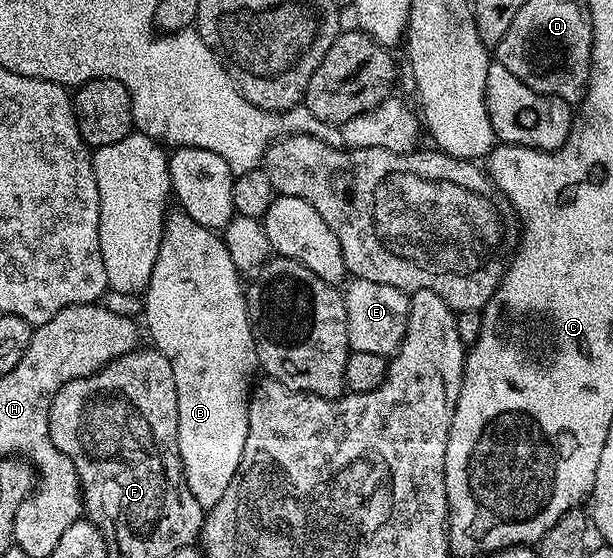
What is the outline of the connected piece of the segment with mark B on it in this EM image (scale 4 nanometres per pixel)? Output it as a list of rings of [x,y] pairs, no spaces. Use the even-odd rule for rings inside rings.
[[[175,210],[163,221],[163,237],[161,238],[161,250],[157,250],[157,262],[153,262],[153,274],[147,283],[147,291],[143,296],[142,319],[147,320],[145,332],[151,335],[150,343],[158,348],[165,358],[171,361],[173,366],[173,382],[177,382],[177,446],[179,457],[183,463],[183,477],[189,486],[189,494],[197,498],[197,502],[205,510],[210,510],[221,502],[225,490],[229,490],[229,482],[233,482],[233,474],[237,474],[237,466],[241,466],[241,454],[245,454],[245,438],[249,434],[249,402],[251,401],[251,389],[256,383],[259,359],[255,353],[255,339],[251,333],[251,315],[247,313],[247,297],[245,284],[241,279],[239,267],[229,258],[227,241],[218,231],[201,226],[193,222],[182,210]]]

